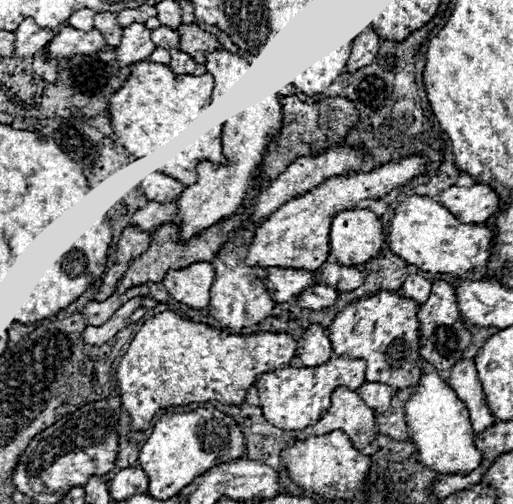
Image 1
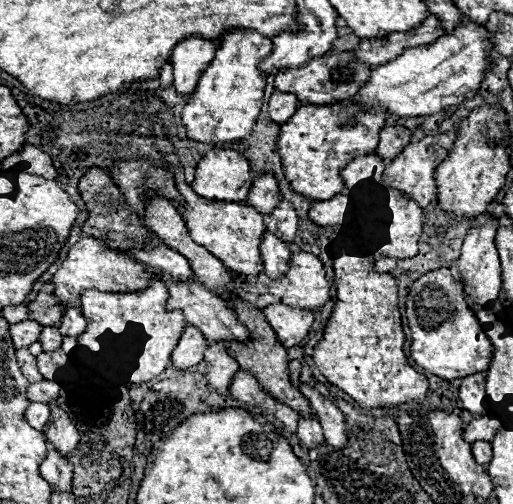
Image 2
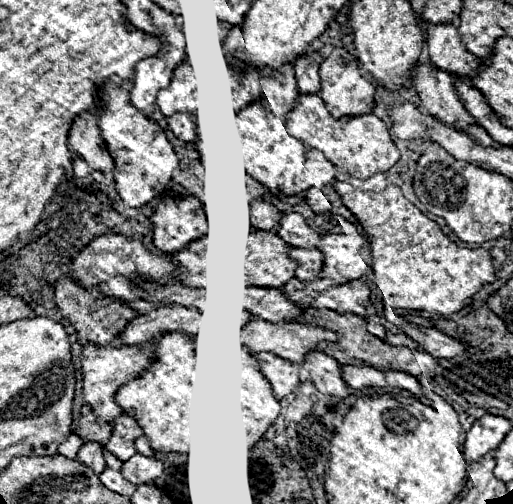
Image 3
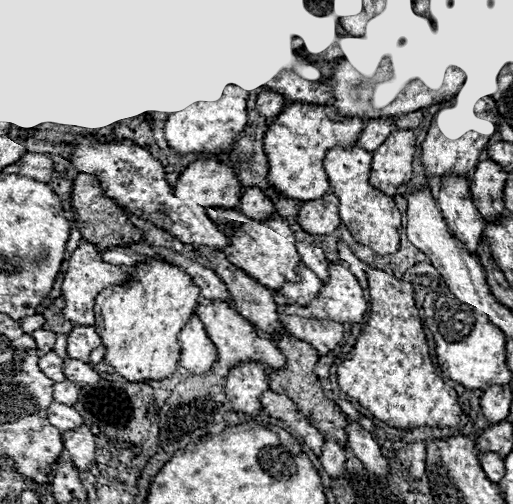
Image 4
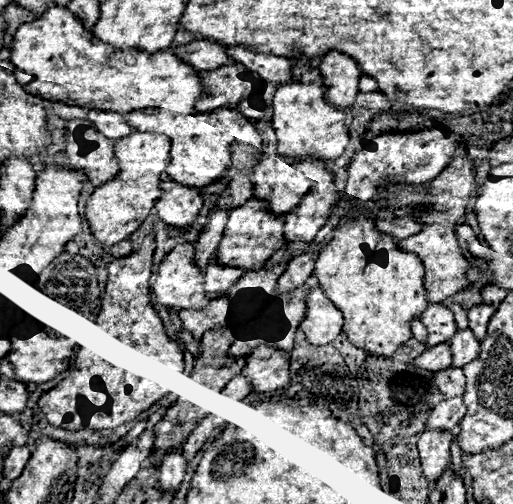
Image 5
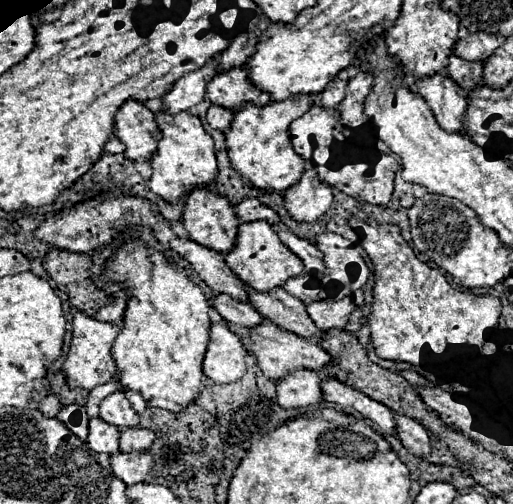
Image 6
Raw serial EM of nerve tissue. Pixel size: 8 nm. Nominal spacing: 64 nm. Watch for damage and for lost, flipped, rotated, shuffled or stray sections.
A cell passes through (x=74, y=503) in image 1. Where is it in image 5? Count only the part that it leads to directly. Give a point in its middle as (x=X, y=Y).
(x=13, y=465)

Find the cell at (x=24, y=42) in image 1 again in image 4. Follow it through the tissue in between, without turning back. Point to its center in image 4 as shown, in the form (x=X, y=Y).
(x=69, y=486)

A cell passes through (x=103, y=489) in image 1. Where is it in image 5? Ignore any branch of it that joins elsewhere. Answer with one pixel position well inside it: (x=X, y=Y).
(x=7, y=434)

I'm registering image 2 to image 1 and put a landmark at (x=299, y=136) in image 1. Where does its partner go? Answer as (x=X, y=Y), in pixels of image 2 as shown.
(x=124, y=224)

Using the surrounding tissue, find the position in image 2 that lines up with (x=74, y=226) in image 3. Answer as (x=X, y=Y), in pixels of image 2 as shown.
(x=127, y=128)

